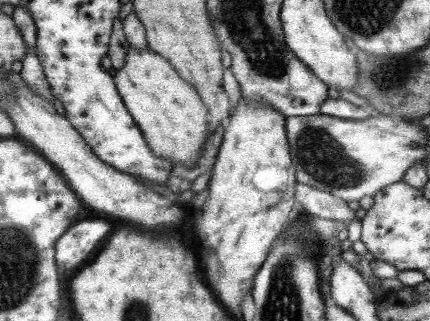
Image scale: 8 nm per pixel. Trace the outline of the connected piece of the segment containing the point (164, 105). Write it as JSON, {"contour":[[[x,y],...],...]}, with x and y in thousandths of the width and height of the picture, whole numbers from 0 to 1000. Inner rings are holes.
{"contour":[[[300,150],[288,206],[270,221],[263,249],[288,333],[321,393],[353,483],[384,495],[400,514],[405,508],[428,520],[456,514],[465,480],[472,474],[472,455],[481,430],[484,374],[479,330],[470,321],[456,280],[409,231],[379,178],[344,153],[316,156]]]}

